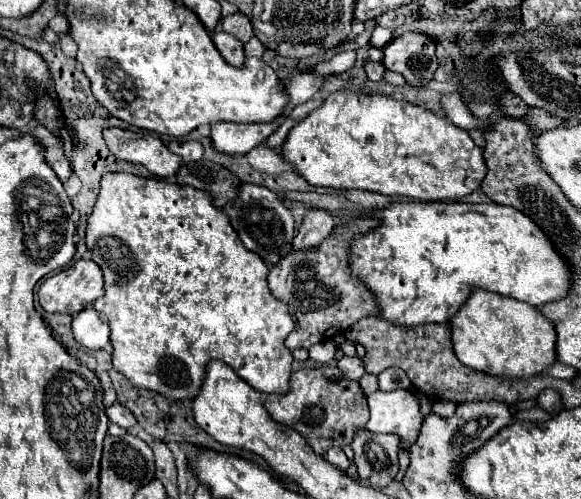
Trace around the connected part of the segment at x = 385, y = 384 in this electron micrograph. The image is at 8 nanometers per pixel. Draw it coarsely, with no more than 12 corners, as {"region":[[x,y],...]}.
{"region":[[387,368],[379,374],[381,390],[411,390],[401,368]]}

